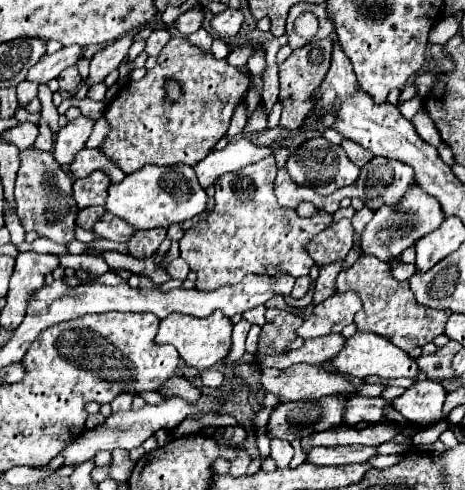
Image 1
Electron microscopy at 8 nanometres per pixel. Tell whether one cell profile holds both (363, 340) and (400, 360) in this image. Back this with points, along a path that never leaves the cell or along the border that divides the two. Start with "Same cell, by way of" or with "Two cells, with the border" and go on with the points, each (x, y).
Same cell, by way of (379, 350)

